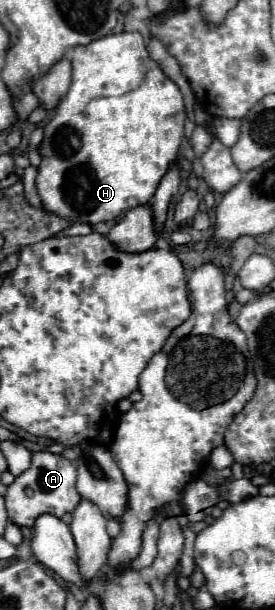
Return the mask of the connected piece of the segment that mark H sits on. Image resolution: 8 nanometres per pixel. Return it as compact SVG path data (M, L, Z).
M122 31L88 45L78 45L72 49L70 61L72 85L60 99L54 117L44 125L44 139L38 147L42 161L36 189L46 211L74 223L96 225L100 221L116 219L128 209L152 199L160 179L174 163L184 137L184 99L176 83L162 73L154 59L150 59L138 31Z

